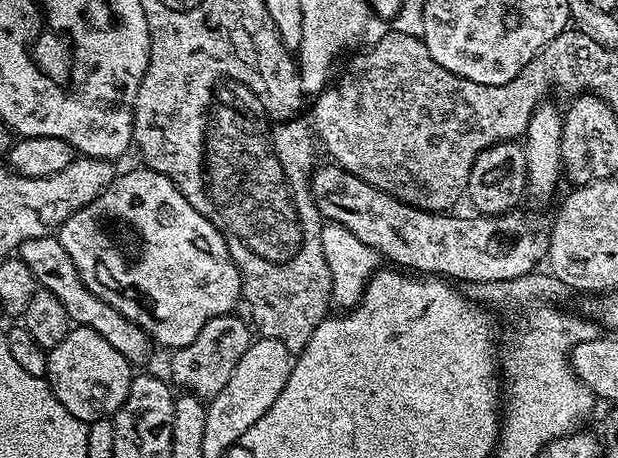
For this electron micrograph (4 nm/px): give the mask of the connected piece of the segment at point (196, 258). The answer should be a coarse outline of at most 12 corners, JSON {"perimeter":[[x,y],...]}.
{"perimeter":[[118,174],[59,229],[154,344],[242,302],[220,227],[166,175]]}

